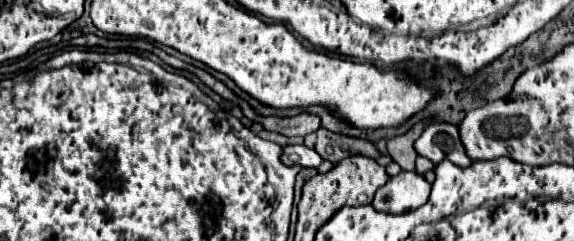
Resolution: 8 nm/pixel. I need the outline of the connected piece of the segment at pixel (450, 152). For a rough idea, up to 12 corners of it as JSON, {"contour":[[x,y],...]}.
{"contour":[[429,124],[415,152],[433,164],[471,160],[453,124]]}

